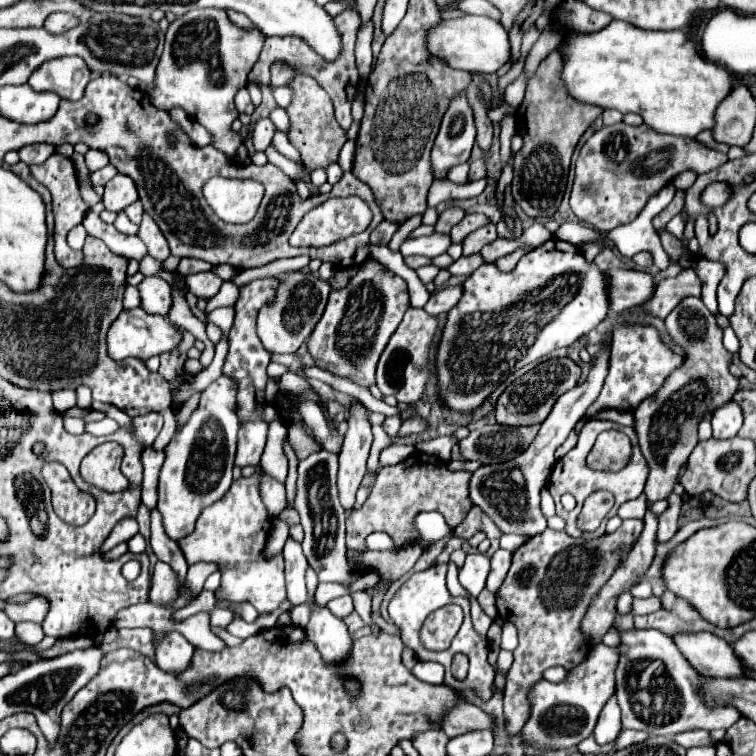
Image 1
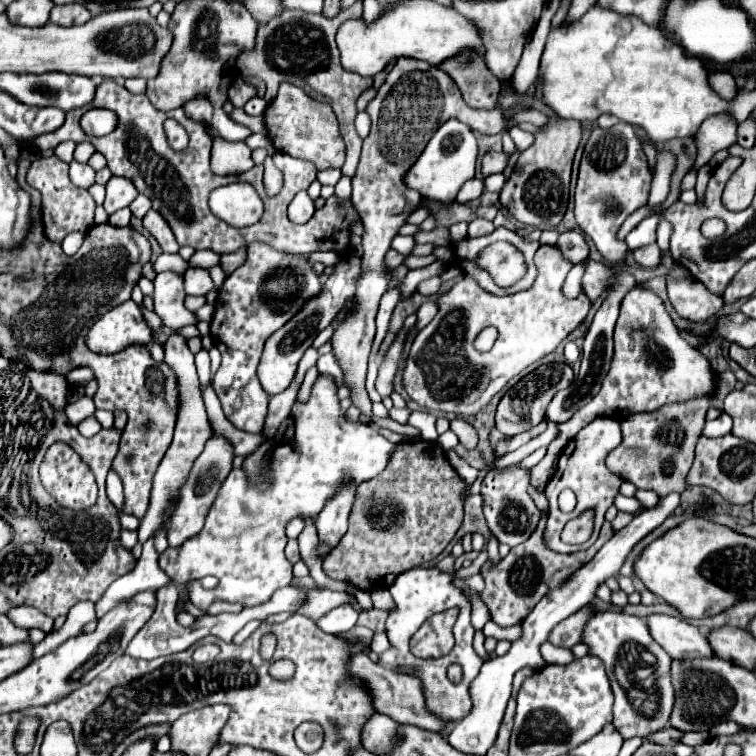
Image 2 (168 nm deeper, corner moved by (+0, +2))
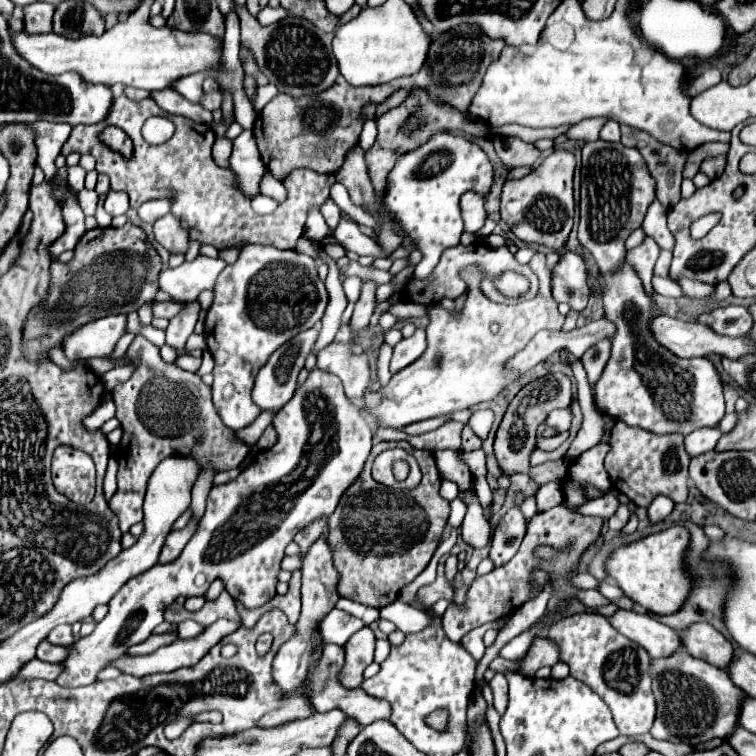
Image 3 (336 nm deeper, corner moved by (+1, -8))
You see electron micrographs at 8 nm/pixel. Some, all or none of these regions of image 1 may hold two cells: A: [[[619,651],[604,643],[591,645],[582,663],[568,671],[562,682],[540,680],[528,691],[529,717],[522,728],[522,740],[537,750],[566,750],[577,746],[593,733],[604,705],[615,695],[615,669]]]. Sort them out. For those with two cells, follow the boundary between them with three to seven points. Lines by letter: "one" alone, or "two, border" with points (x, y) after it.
A: one

